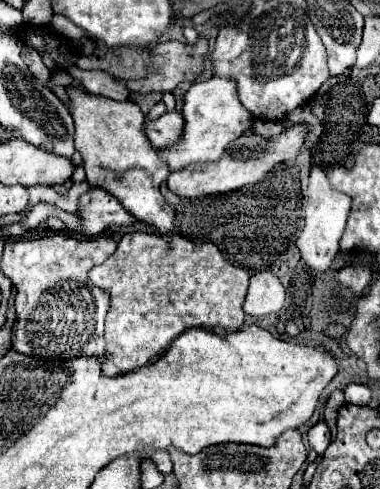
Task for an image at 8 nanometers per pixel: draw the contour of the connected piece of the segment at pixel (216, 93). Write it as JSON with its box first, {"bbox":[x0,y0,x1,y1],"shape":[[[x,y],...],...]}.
{"bbox":[157,77,253,171],"shape":[[[209,77],[209,81],[193,83],[183,101],[185,103],[181,113],[185,119],[185,127],[179,141],[165,149],[157,149],[161,161],[169,165],[169,171],[179,171],[195,163],[217,163],[223,157],[227,145],[243,135],[243,131],[249,131],[253,127],[253,117],[239,103],[237,89],[229,79]]]}

